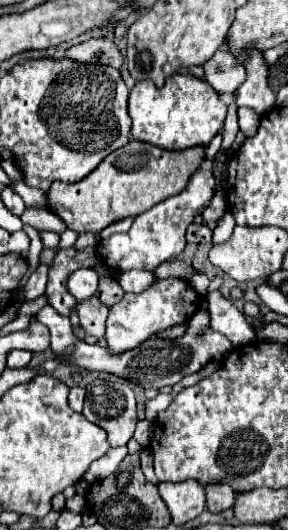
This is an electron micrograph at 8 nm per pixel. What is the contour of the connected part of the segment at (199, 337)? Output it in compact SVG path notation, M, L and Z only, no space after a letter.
M207 308L197 310L197 314L189 320L187 332L185 336L177 338L177 340L163 340L163 338L149 338L149 342L143 342L141 346L137 346L137 350L127 350L125 354L109 354L109 350L101 348L101 346L91 346L85 342L75 342L75 352L69 357L51 358L45 361L41 368L45 373L51 374L60 362L72 364L76 368L87 368L87 370L97 370L97 372L111 372L117 374L121 378L131 380L133 384L139 384L143 388L163 388L163 386L175 386L179 384L187 374L195 374L199 372L205 364L213 362L213 360L221 360L225 356L225 338L215 332L209 326L211 318Z

